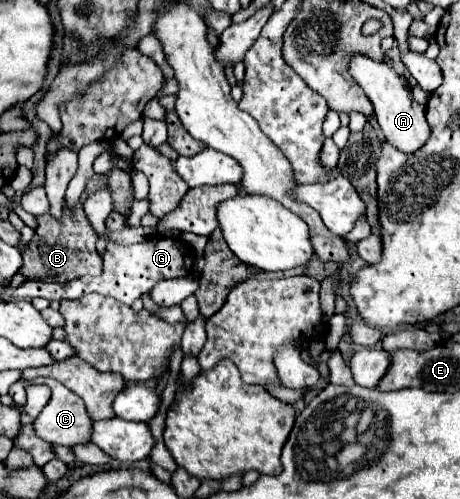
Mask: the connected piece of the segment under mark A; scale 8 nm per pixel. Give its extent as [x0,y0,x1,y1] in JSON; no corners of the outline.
[348,54,430,152]

